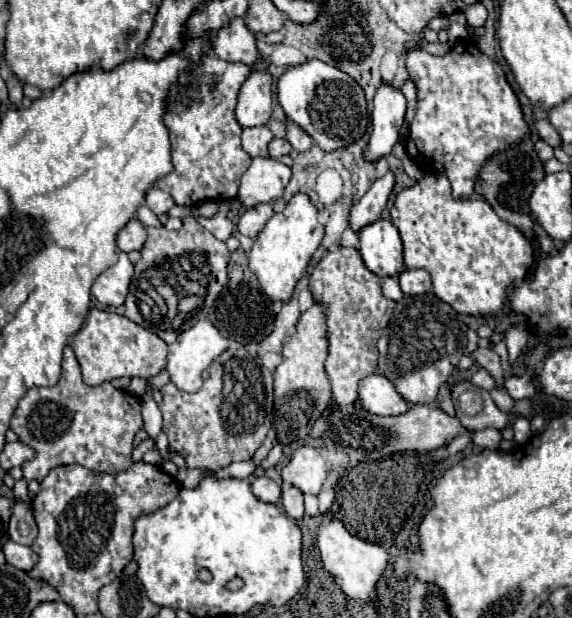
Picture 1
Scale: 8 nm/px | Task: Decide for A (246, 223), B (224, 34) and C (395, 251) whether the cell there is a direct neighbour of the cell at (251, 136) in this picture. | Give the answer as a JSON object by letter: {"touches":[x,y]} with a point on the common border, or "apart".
{"A":"apart","B":"apart","C":"apart"}

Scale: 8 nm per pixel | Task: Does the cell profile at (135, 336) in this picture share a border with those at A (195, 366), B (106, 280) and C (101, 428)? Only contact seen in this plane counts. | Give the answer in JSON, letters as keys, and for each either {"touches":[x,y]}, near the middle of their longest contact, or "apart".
{"A":{"touches":[167,355]},"B":{"touches":[109,308]},"C":{"touches":[81,370]}}

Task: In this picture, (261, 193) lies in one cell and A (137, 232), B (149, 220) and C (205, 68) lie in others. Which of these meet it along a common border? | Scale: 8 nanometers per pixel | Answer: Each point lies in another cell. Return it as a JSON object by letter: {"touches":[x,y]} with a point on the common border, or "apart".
{"A":"apart","B":"apart","C":{"touches":[242,176]}}

